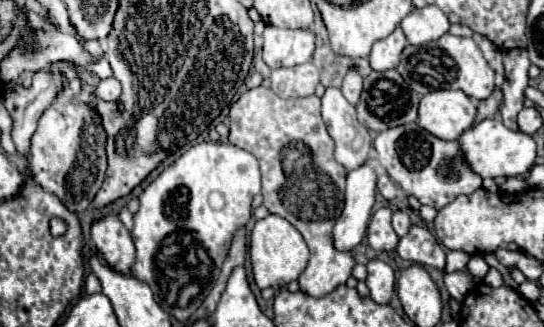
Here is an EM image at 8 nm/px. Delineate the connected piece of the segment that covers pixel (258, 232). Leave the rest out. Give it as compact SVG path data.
M269 214L267 218L257 220L253 226L249 242L249 258L253 278L259 288L283 288L305 270L309 262L309 248L297 228L293 228L285 218Z

